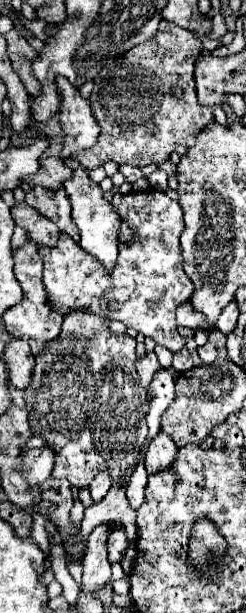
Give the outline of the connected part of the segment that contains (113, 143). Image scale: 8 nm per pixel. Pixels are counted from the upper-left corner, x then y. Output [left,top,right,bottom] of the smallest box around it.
[72,19,214,169]

